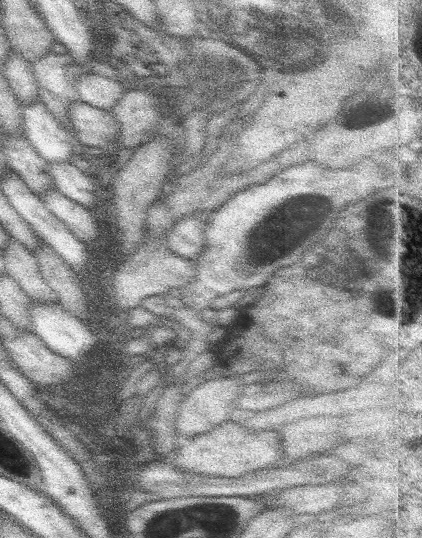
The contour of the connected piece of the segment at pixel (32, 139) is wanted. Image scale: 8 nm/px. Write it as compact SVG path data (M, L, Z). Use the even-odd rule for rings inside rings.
M38 99L22 105L24 133L31 146L49 163L69 163L73 151L71 137L61 122L47 110L44 101Z

